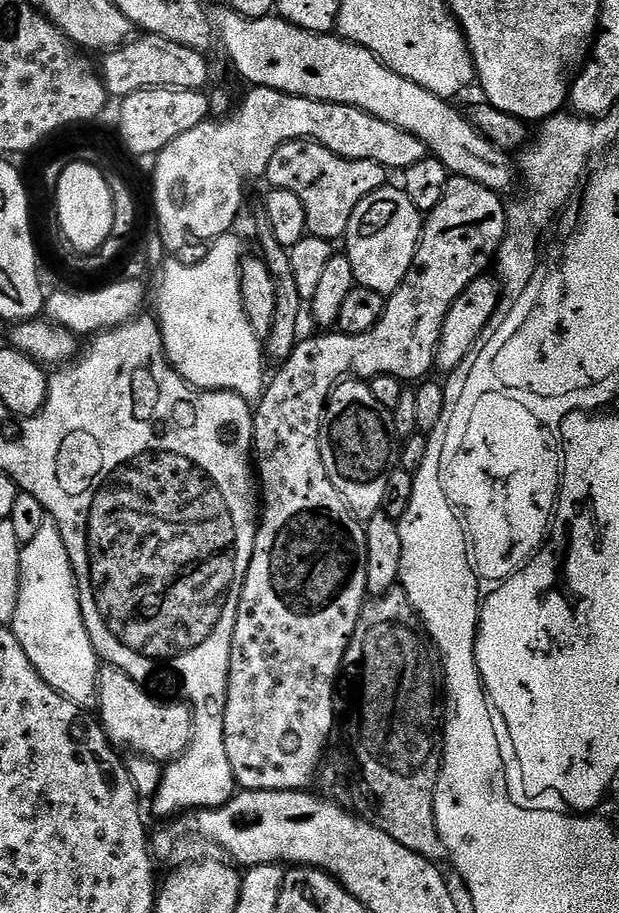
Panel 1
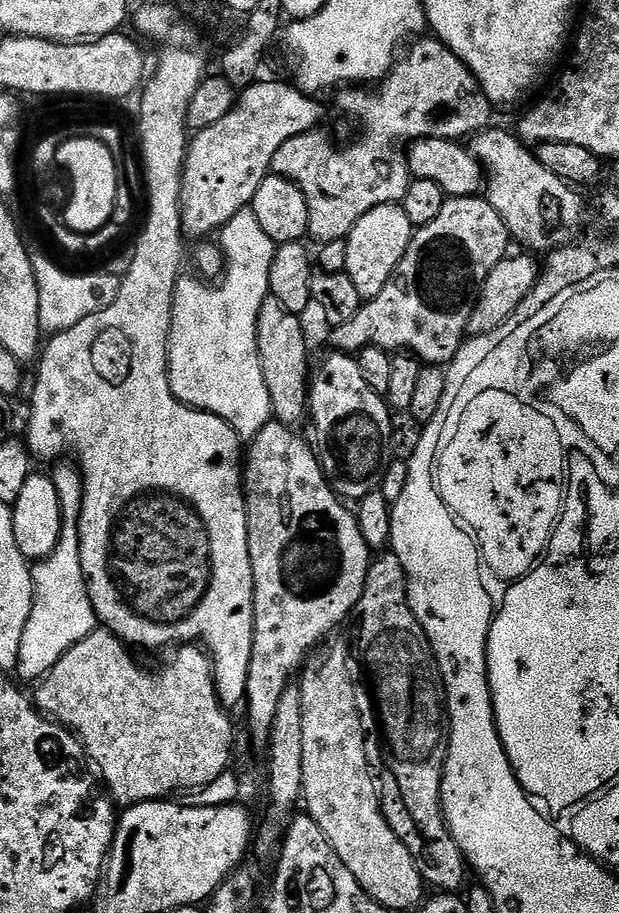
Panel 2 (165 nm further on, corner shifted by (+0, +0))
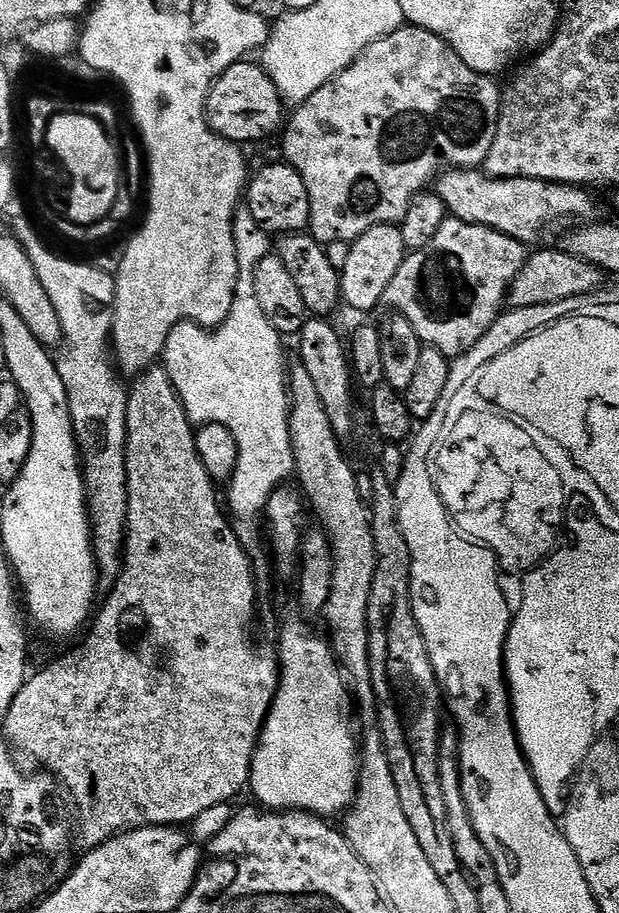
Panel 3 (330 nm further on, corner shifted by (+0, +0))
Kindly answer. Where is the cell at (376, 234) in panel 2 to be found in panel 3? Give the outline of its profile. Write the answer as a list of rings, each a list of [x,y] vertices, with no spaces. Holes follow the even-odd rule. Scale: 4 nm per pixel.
[[[379,224],[351,241],[351,245],[350,258],[346,258],[346,266],[340,269],[340,295],[343,303],[354,311],[372,312],[384,304],[386,286],[394,282],[394,274],[398,274],[398,266],[404,261],[406,249],[402,234],[397,225]]]

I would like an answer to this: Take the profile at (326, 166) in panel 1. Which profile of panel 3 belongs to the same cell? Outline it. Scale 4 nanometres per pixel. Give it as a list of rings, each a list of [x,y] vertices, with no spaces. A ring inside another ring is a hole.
[[[405,26],[394,30],[386,38],[371,44],[349,68],[342,70],[326,86],[314,90],[306,102],[295,105],[296,112],[287,117],[282,129],[284,136],[283,159],[298,174],[302,174],[302,182],[306,182],[306,194],[310,194],[310,235],[320,244],[358,239],[366,230],[379,224],[399,225],[406,218],[406,210],[410,210],[410,202],[418,193],[425,191],[439,177],[440,173],[450,168],[479,169],[484,163],[486,154],[490,154],[490,146],[494,146],[494,134],[498,134],[498,114],[500,113],[501,89],[496,88],[497,81],[491,76],[484,76],[481,72],[470,70],[462,58],[442,38],[430,34],[425,28]]]

